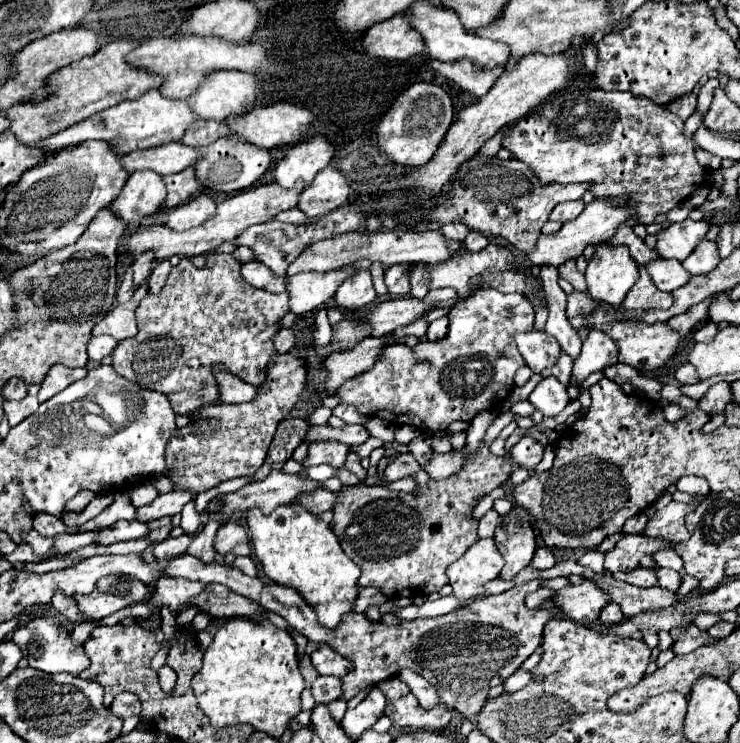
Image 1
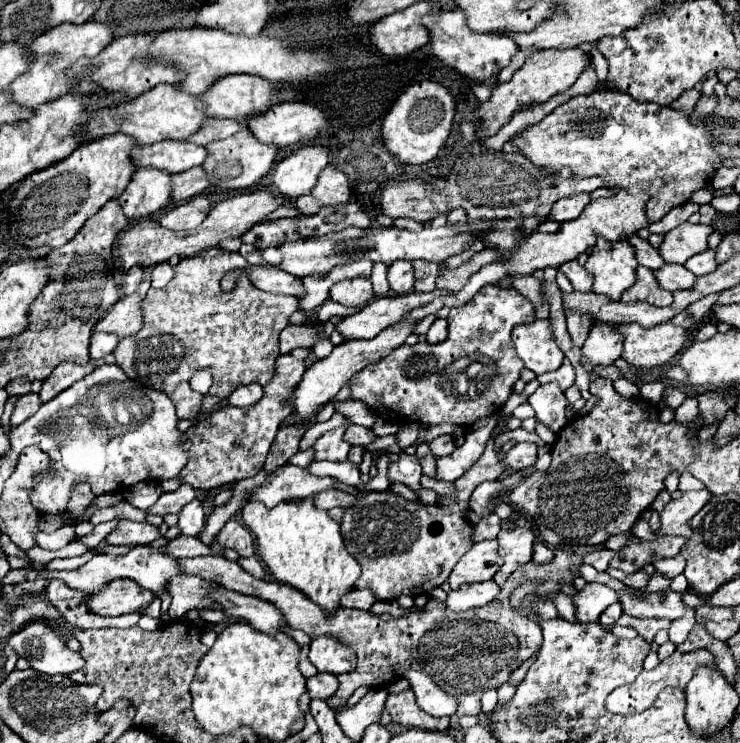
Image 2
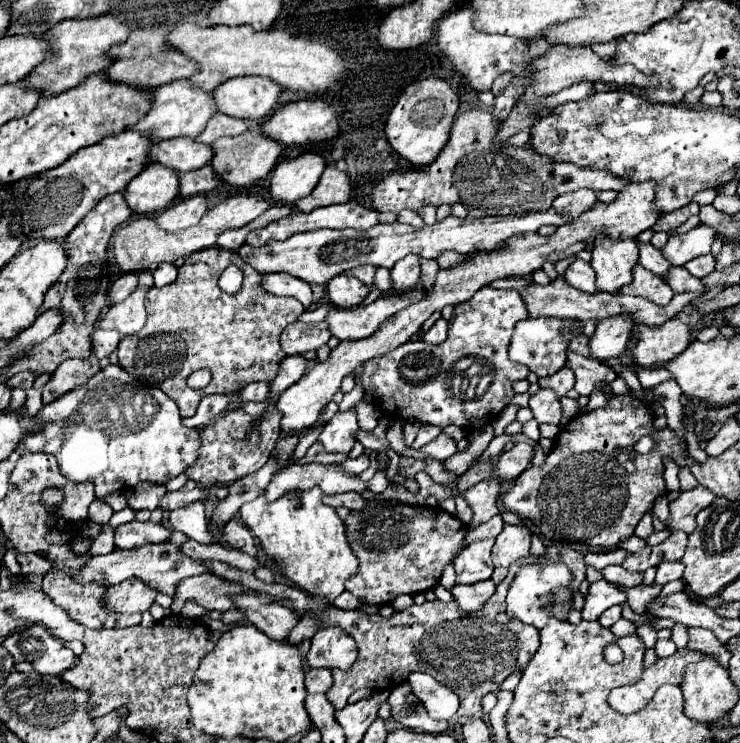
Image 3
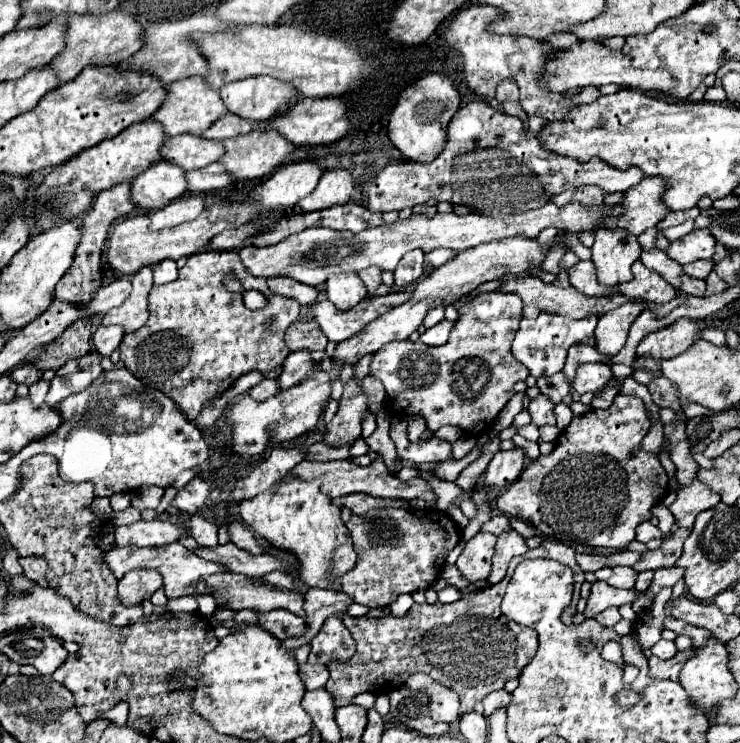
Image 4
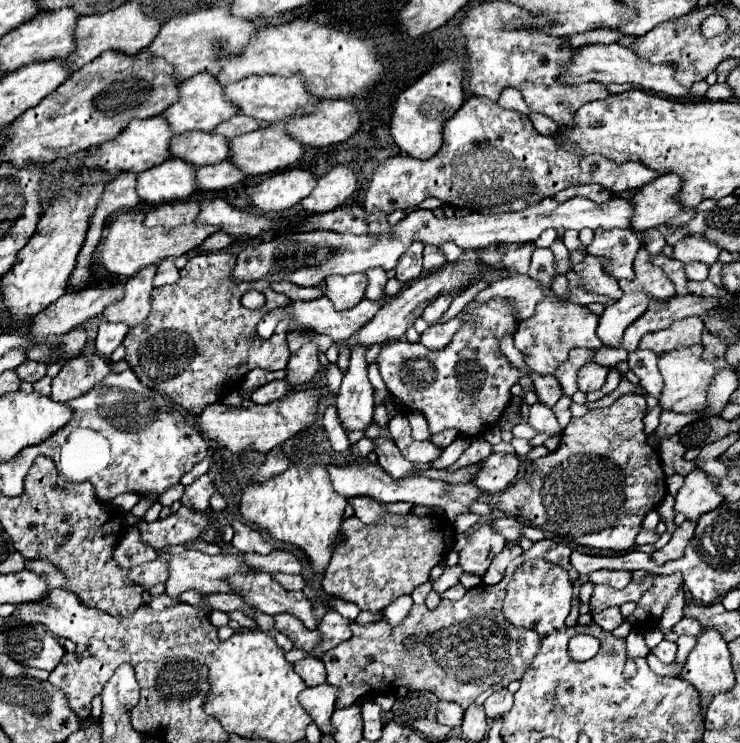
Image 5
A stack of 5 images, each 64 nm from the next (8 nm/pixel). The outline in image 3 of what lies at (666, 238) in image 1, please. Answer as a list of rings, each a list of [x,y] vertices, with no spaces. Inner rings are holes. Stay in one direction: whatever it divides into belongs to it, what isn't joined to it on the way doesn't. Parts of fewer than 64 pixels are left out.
[[[696,226],[688,234],[682,236],[670,236],[668,244],[662,248],[664,256],[674,264],[674,266],[684,266],[686,262],[710,254],[710,246],[714,242],[716,234],[710,226]]]

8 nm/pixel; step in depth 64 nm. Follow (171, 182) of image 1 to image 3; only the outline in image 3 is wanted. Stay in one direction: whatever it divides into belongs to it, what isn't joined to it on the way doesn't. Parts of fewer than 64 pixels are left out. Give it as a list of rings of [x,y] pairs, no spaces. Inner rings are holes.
[[[210,164],[202,166],[198,170],[180,174],[180,194],[184,198],[210,192],[210,190],[218,188],[220,184],[222,184],[222,180],[216,176],[216,172],[214,172],[214,168]]]

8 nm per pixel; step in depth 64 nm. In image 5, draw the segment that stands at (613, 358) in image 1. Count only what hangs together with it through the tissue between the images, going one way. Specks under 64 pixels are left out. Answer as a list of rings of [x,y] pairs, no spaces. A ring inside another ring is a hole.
[[[632,292],[632,294],[624,294],[618,302],[606,306],[598,324],[600,340],[606,346],[618,346],[626,326],[638,320],[648,310],[650,302],[652,296],[644,292]]]

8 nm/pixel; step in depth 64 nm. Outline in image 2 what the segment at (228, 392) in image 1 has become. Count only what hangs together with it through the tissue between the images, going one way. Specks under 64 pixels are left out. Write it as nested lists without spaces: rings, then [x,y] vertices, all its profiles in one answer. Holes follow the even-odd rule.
[[[248,384],[248,386],[240,386],[240,388],[236,388],[230,396],[228,396],[228,402],[232,404],[232,406],[252,406],[252,404],[258,404],[260,402],[260,398],[262,398],[262,394],[264,394],[264,390],[262,390],[262,386],[260,384]]]

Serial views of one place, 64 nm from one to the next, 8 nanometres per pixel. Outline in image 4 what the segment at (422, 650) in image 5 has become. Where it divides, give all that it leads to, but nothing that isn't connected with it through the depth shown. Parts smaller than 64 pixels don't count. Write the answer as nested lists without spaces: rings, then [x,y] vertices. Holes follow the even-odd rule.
[[[546,538],[538,548],[528,550],[524,556],[514,557],[508,565],[504,580],[484,590],[470,592],[458,602],[414,604],[402,618],[382,616],[370,620],[364,616],[352,618],[348,614],[342,614],[344,626],[350,630],[356,642],[356,652],[342,664],[338,660],[328,664],[330,678],[326,682],[326,690],[330,690],[330,694],[334,696],[334,704],[338,708],[348,706],[352,698],[362,692],[370,692],[374,696],[380,696],[384,692],[388,694],[394,688],[400,688],[408,680],[408,676],[422,672],[460,696],[460,714],[474,710],[474,704],[486,694],[500,690],[508,680],[518,678],[522,668],[534,658],[538,650],[538,634],[532,628],[514,626],[500,612],[500,600],[504,598],[506,584],[511,580],[514,568],[526,558],[549,558],[570,566],[574,572],[573,598],[570,608],[562,614],[562,620],[572,626],[576,604],[580,600],[580,586],[584,582],[584,572],[578,570],[574,554],[574,548]]]

